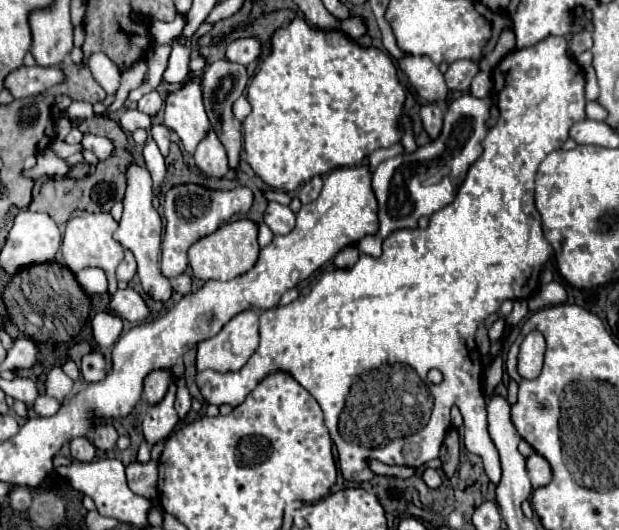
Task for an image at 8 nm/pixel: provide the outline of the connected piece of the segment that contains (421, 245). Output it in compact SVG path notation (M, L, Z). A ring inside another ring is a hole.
M549 37L539 41L535 47L529 49L517 49L513 53L509 53L507 57L503 57L503 61L493 69L493 83L495 83L495 95L497 95L497 105L499 105L499 121L497 125L487 133L485 141L483 141L483 155L471 165L465 181L461 183L457 197L453 203L449 203L447 207L443 207L441 211L431 215L429 227L427 229L399 229L393 231L385 241L383 241L383 253L381 257L371 257L371 255L361 255L361 259L351 267L351 269L335 269L325 273L307 295L299 295L293 303L285 305L285 307L273 307L261 313L261 343L257 347L257 351L249 357L249 361L243 365L243 369L233 371L233 373L219 373L213 369L201 371L197 373L197 385L199 391L203 395L203 399L207 403L213 405L223 405L229 403L233 407L237 407L239 403L245 401L245 397L255 389L255 385L269 373L277 371L277 369L285 369L289 373L293 373L293 377L317 399L317 403L321 405L323 413L325 413L325 427L329 429L329 435L333 439L333 443L337 445L339 451L339 465L343 471L343 477L347 481L367 481L373 477L373 473L367 467L367 457L373 457L381 463L387 465L407 465L407 467L419 467L431 459L437 459L441 448L441 443L445 439L445 433L451 427L450 411L451 405L457 405L463 413L463 425L465 425L465 445L471 453L479 455L485 463L485 473L487 477L499 485L501 481L501 461L499 461L499 453L497 447L493 445L489 431L487 431L487 403L485 397L481 393L481 375L483 375L483 361L481 361L481 353L475 347L475 331L479 327L479 323L497 313L501 309L501 303L505 299L529 299L537 287L539 287L539 271L541 267L551 259L553 247L549 245L549 241L543 237L541 231L541 221L539 221L539 213L535 209L535 201L533 201L533 185L535 185L535 173L539 163L551 153L561 149L563 141L567 141L569 137L569 127L573 123L579 123L585 119L585 73L583 69L571 59L567 57L567 41L565 37ZM429 369L439 369L443 373L443 383L441 385L433 385L427 379Z

